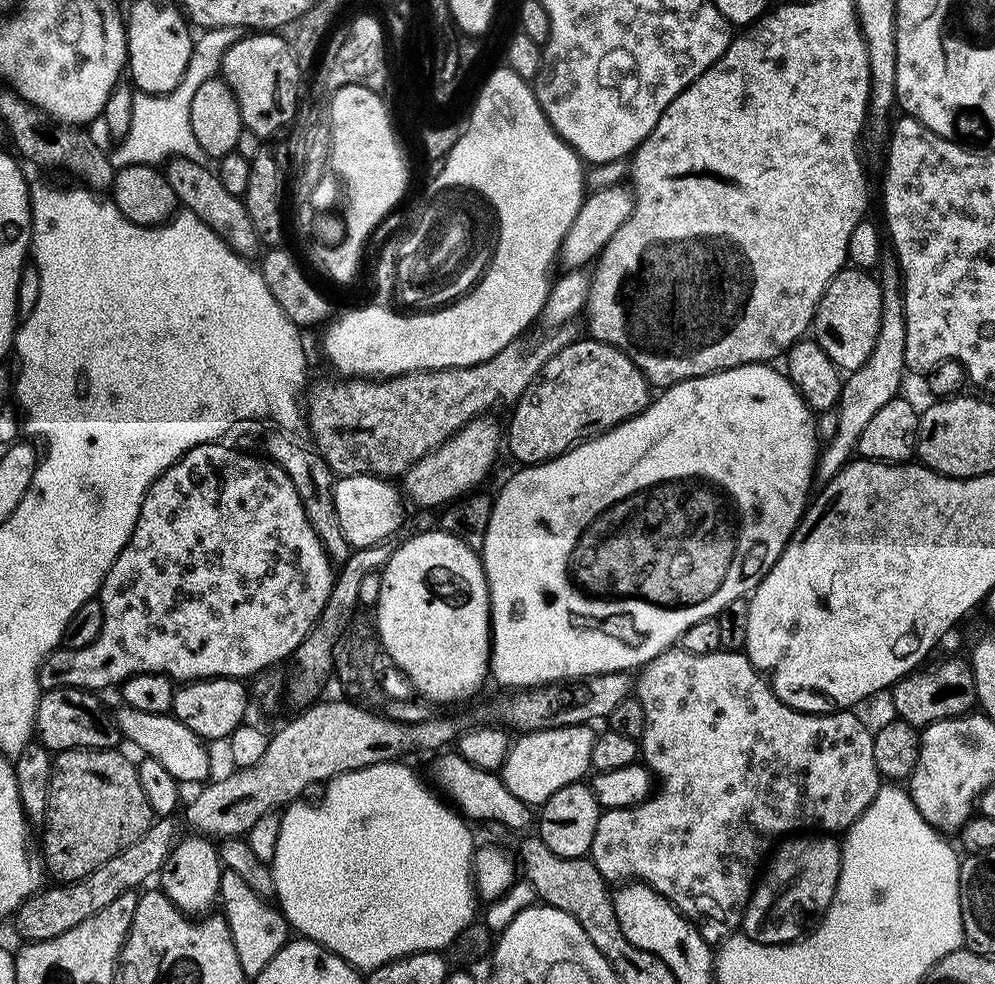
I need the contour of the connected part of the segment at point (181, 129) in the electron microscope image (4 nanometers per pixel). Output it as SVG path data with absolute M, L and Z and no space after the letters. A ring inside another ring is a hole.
M220 27L205 29L193 41L190 61L186 72L175 90L165 96L150 95L148 92L137 91L131 102L130 130L121 141L120 159L126 164L159 165L173 156L188 157L192 162L208 164L210 157L198 143L194 130L190 125L190 104L195 91L202 83L213 79L220 70L225 52L241 39L243 29L238 27ZM161 161L161 162L160 162Z

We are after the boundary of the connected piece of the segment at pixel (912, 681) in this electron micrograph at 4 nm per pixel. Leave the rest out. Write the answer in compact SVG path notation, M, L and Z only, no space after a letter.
M960 658L944 660L934 669L930 664L923 665L893 685L891 693L897 717L917 730L936 721L967 715L977 705L972 669L967 659Z

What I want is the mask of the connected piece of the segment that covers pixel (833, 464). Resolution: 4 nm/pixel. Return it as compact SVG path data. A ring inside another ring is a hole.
M888 258L879 265L878 279L882 290L882 322L878 330L878 338L874 342L874 350L870 358L858 370L847 373L840 386L840 403L835 409L836 433L828 440L828 445L821 447L816 461L815 479L827 482L834 478L853 459L856 443L866 427L866 422L886 406L886 402L897 399L901 395L900 383L906 377L906 314L904 313L904 294L900 279L900 265L895 259Z

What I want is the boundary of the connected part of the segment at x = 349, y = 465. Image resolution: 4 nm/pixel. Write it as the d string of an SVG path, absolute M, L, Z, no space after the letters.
M575 323L563 324L545 331L537 344L524 348L519 339L510 342L494 358L481 364L465 368L443 368L437 372L408 372L404 376L387 378L348 378L344 384L335 384L324 380L307 389L306 415L311 439L316 439L319 455L337 477L352 475L372 475L385 478L400 478L421 458L435 452L439 444L444 444L455 432L462 430L471 420L488 414L491 408L500 408L503 404L515 405L520 395L526 391L539 376L542 366L558 350L578 339Z

